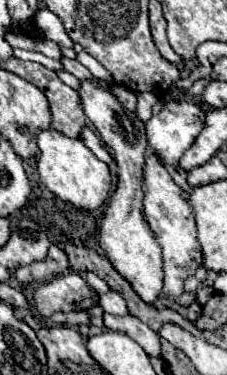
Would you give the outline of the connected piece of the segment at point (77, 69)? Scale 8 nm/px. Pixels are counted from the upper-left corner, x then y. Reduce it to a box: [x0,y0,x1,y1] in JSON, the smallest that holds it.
[61,57,99,83]

